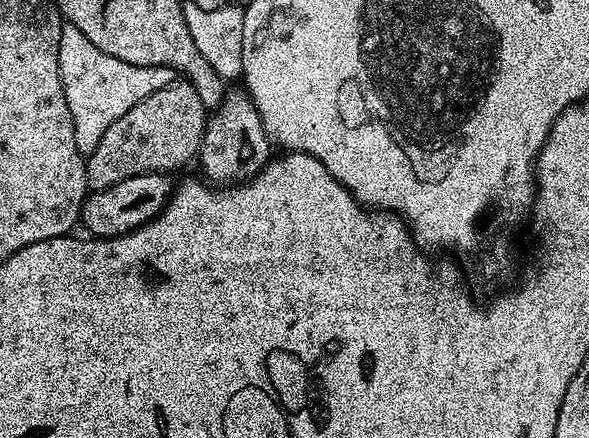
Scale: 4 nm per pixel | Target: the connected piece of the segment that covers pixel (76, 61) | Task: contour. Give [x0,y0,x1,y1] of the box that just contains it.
[59,24,177,156]

